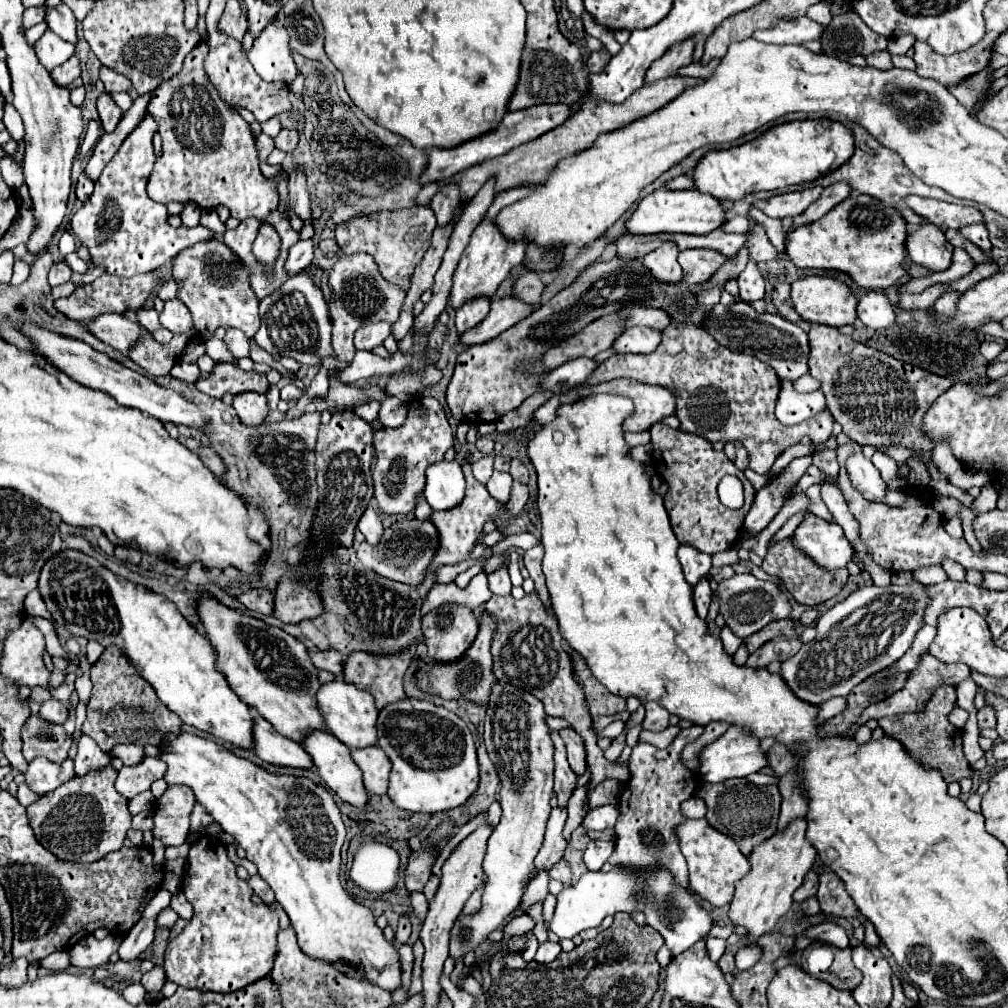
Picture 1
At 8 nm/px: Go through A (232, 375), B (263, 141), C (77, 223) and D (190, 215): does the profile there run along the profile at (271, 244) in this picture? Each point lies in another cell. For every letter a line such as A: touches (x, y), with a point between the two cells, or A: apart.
A: apart
B: touches (257, 150)
C: touches (147, 184)
D: touches (192, 201)

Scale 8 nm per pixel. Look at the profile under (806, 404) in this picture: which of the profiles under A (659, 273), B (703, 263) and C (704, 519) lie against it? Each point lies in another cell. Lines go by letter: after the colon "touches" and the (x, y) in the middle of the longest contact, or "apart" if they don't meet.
A: apart
B: apart
C: apart

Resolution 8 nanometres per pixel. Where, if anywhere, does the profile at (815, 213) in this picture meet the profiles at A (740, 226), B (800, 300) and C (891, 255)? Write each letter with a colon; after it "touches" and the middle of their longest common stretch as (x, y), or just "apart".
A: apart
B: apart
C: touches (822, 215)

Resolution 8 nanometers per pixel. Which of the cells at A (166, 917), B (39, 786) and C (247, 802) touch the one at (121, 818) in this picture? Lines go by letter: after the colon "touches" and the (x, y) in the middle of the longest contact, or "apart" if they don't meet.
A: apart
B: touches (59, 786)
C: apart

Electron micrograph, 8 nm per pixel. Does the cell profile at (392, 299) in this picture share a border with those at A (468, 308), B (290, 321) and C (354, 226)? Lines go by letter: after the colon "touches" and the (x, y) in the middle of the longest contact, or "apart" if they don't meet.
A: apart
B: touches (331, 334)
C: touches (380, 273)

